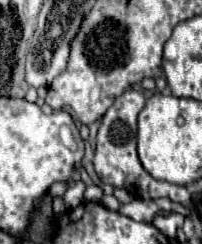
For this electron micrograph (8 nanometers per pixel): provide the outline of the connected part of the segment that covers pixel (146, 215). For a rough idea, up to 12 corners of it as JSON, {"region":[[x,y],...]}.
{"region":[[132,200],[122,204],[120,214],[152,222],[156,212],[165,211],[170,200]]}

